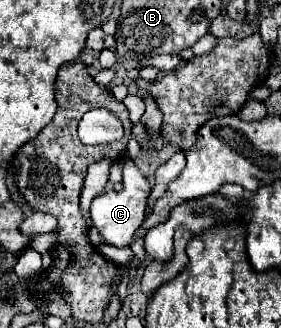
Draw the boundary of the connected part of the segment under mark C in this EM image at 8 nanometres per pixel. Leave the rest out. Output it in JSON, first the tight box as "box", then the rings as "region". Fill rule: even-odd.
{"box":[92,157,150,249],"region":[[[128,157],[124,161],[124,189],[106,191],[106,193],[94,197],[94,201],[92,201],[92,223],[98,229],[98,233],[102,235],[106,245],[114,245],[114,247],[122,249],[132,243],[134,233],[144,223],[144,207],[146,207],[148,195],[150,195],[148,181],[144,179],[144,175],[136,167],[136,163]]]}

